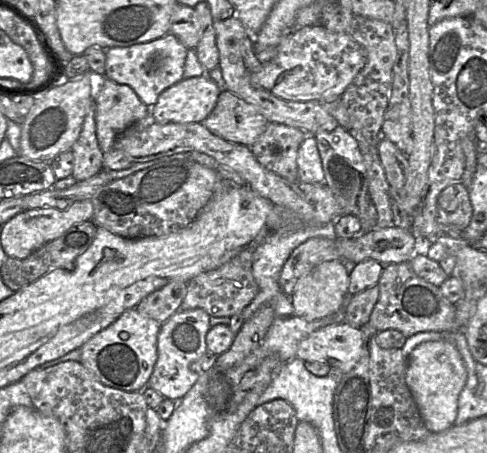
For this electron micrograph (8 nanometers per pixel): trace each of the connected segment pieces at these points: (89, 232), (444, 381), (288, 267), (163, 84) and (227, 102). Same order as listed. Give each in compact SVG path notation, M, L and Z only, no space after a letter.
M92 220L75 224L63 235L43 245L25 259L8 257L1 267L3 282L13 292L17 292L54 269L63 268L71 270L76 258L84 253L93 242L96 230L97 226Z
M428 341L416 346L407 357L405 381L424 425L431 433L445 431L454 425L458 398L467 381L467 370L459 351L451 342Z
M313 237L298 246L284 264L279 286L284 295L291 297L298 280L321 263L342 260L335 240Z
M171 33L146 43L102 49L106 54L104 76L116 83L130 86L148 107L157 102L161 92L184 78L188 49Z
M223 88L213 110L201 123L223 139L250 147L270 122L252 104Z

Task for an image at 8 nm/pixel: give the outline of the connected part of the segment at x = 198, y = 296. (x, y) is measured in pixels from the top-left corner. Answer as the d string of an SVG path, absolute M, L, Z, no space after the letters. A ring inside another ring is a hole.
M247 248L223 266L201 273L187 282L186 294L181 310L200 308L210 317L232 317L243 310L257 296L259 287L252 274L252 261L255 248Z

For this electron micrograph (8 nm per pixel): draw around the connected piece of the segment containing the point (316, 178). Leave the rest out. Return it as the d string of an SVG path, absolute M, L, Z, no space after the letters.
M307 134L297 156L298 176L301 184L323 183L322 160L314 134Z

